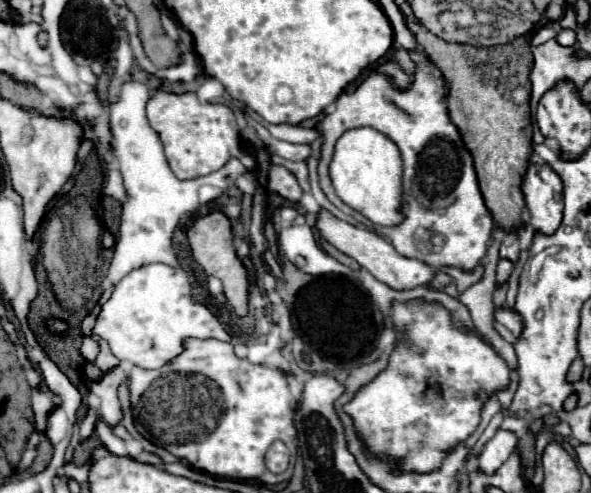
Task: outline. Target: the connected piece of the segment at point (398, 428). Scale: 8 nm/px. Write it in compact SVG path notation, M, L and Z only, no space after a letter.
M413 299L413 301L393 301L391 303L391 317L387 319L393 327L393 331L399 335L397 343L395 343L395 349L393 353L389 355L389 363L387 363L387 369L383 369L377 377L373 377L367 385L363 385L355 397L343 405L343 411L353 419L353 427L355 427L355 433L357 433L357 439L361 439L363 443L363 449L377 461L393 461L397 465L399 471L403 473L431 473L431 471L437 471L441 467L441 461L457 447L461 445L463 441L467 441L471 437L471 433L477 429L477 425L481 423L481 409L483 409L483 403L497 391L501 389L507 389L509 385L509 365L497 355L497 351L483 341L481 335L477 333L467 333L467 331L461 331L453 325L453 319L451 319L451 313L443 307L443 305L437 305L437 303L427 303L423 299Z

